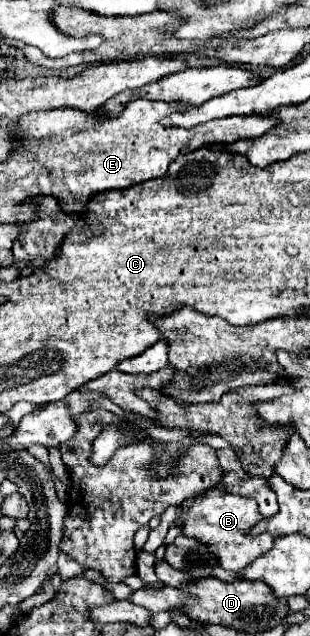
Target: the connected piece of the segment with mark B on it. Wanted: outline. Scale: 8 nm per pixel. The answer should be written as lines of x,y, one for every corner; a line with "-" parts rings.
211,489
197,499
179,527
187,537
197,537
201,543
211,545
211,551
219,557
223,569
241,571
245,565
251,565
251,561
261,557
261,553
267,553
275,541
275,537
269,533
261,533
257,537
249,535
249,529
257,525
257,521
261,521
261,513
257,511
257,503
253,499

